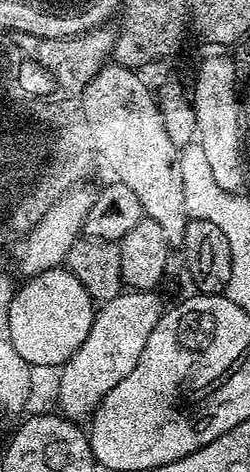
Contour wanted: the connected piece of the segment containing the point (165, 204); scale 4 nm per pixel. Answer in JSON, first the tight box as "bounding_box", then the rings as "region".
{"bounding_box":[77,63,190,246],"region":[[[117,63],[101,67],[91,78],[91,87],[82,91],[82,97],[77,100],[80,107],[78,133],[79,138],[94,142],[93,150],[102,160],[105,169],[110,174],[112,184],[127,185],[128,189],[139,198],[143,214],[150,218],[164,232],[167,246],[180,246],[186,237],[186,225],[190,223],[187,207],[184,205],[183,177],[180,170],[180,151],[170,143],[162,121],[161,111],[157,109],[157,100],[147,85],[137,76],[133,68]]]}

